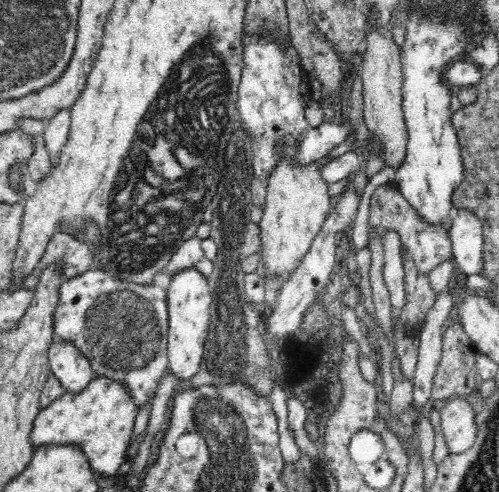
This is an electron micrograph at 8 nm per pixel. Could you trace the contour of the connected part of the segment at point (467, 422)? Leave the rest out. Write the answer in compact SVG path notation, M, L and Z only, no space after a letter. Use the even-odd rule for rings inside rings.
M452 397L439 404L441 434L449 454L469 450L477 436L474 410L467 397Z

